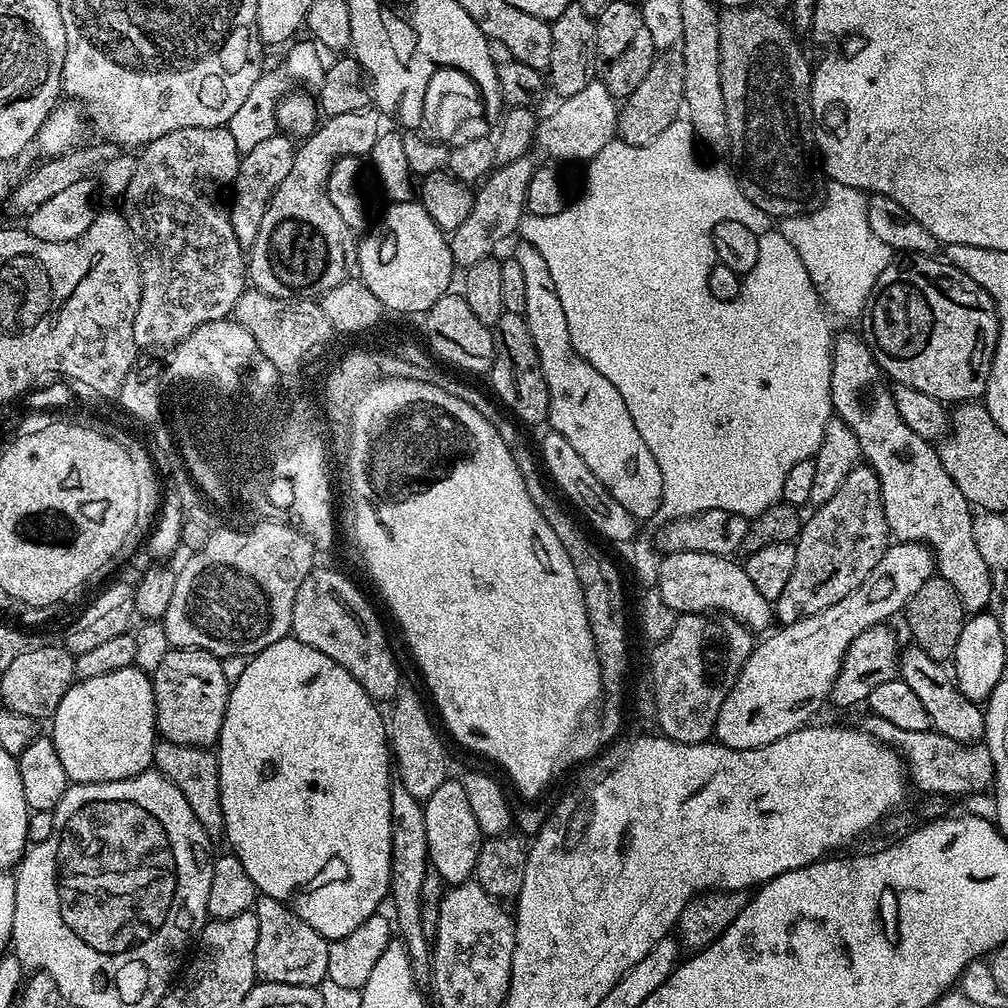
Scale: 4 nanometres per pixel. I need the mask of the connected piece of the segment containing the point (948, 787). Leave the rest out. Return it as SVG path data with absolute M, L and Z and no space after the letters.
M869 715L867 719L868 721L862 724L863 731L900 753L906 765L907 779L915 787L917 784L924 794L951 798L951 796L968 796L971 792L984 792L987 788L989 791L993 787L994 769L988 748L960 744L954 738L946 738L946 734L935 730L927 732L898 730L894 722L886 722L886 718L881 716Z

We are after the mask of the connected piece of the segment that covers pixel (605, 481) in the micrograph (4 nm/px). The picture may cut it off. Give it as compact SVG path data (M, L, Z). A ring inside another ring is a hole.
M517 244L514 259L522 266L526 281L526 306L522 315L537 348L548 387L547 427L562 434L562 438L574 446L582 462L594 470L594 478L626 506L631 516L640 522L655 517L662 498L662 470L658 470L654 454L650 454L646 442L642 442L642 434L638 434L634 426L634 418L630 418L622 394L618 394L616 387L574 350L566 326L566 313L562 311L562 302L558 302L558 290L554 290L554 278L550 278L542 254L538 254L532 244Z

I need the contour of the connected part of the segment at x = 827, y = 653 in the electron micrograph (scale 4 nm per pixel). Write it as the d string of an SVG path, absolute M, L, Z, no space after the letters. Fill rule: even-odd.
M892 542L888 549L878 558L878 566L866 574L866 582L858 586L858 590L850 590L842 602L834 602L834 606L826 606L826 610L818 610L818 614L810 614L806 618L798 618L798 622L777 627L777 632L769 631L764 641L757 643L752 649L750 658L740 668L738 678L726 694L722 702L722 710L718 710L715 739L728 748L750 750L761 748L770 742L778 742L786 734L796 728L805 727L808 720L823 704L829 703L828 695L834 686L834 678L844 660L844 651L866 630L875 624L891 621L891 616L899 613L908 599L918 592L922 582L926 582L934 574L932 550L927 544L911 542Z

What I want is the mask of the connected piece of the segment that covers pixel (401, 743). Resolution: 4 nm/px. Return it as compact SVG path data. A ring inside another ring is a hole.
M407 690L397 692L390 708L390 752L394 757L395 775L402 786L406 786L410 794L414 794L414 798L426 801L430 794L434 794L434 790L438 790L438 786L442 786L444 780L449 779L448 752L444 749L444 744L424 709L424 700L418 693Z

